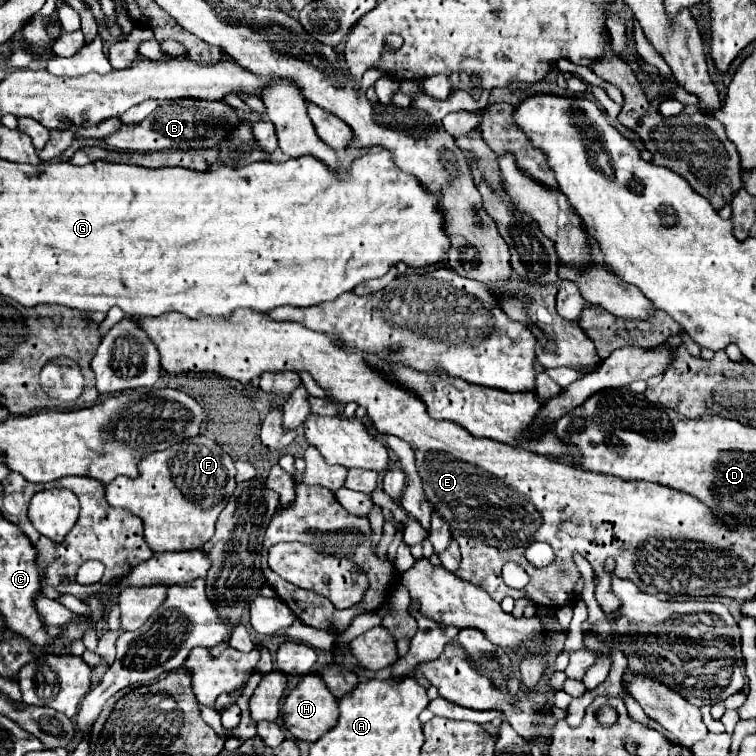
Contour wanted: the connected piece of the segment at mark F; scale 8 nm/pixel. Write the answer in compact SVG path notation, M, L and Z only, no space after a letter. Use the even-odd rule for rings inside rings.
M201 434L141 458L137 468L137 478L115 478L107 486L107 502L127 508L143 520L145 542L155 554L203 546L213 536L215 522L235 490L233 458L215 440Z

